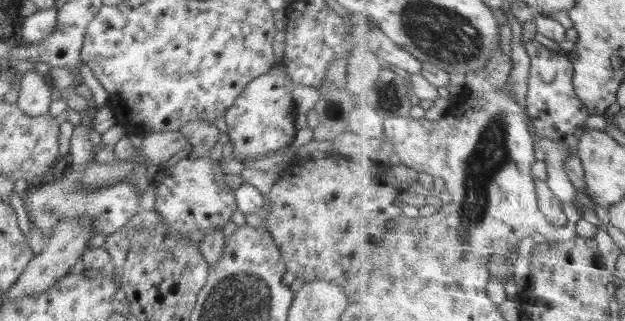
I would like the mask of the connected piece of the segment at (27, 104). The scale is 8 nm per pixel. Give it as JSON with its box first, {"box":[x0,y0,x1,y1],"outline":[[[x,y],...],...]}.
{"box":[17,70,51,116],"outline":[[[31,70],[22,78],[17,105],[27,115],[42,116],[49,113],[51,95],[50,83],[45,76],[39,76],[38,73]]]}

